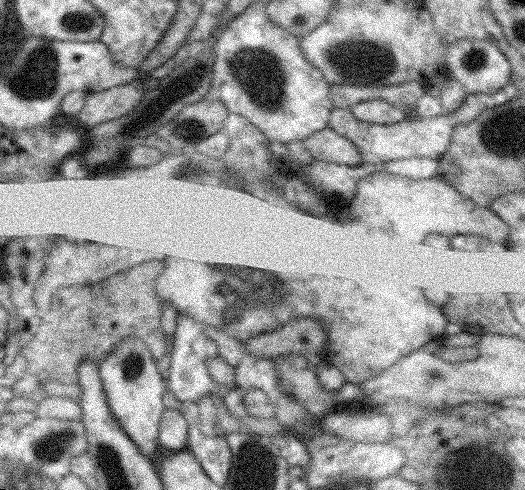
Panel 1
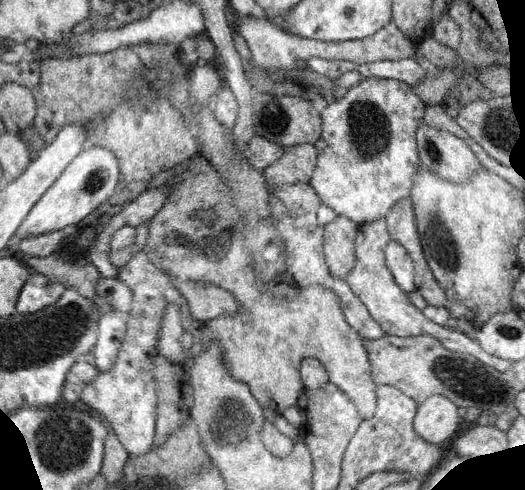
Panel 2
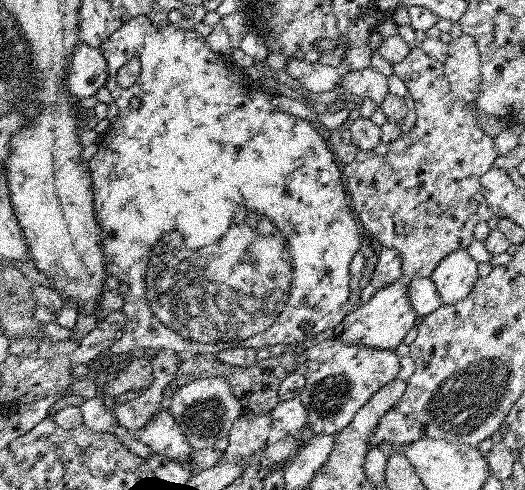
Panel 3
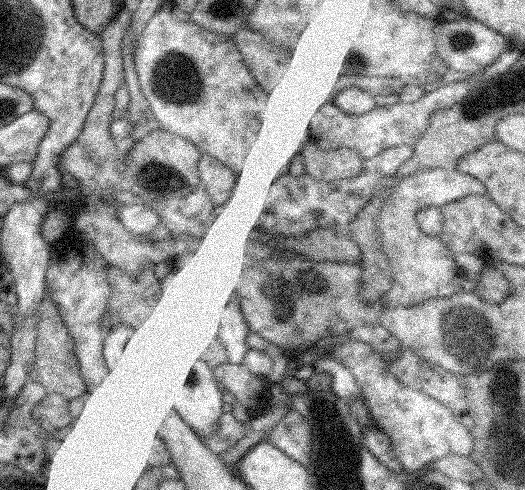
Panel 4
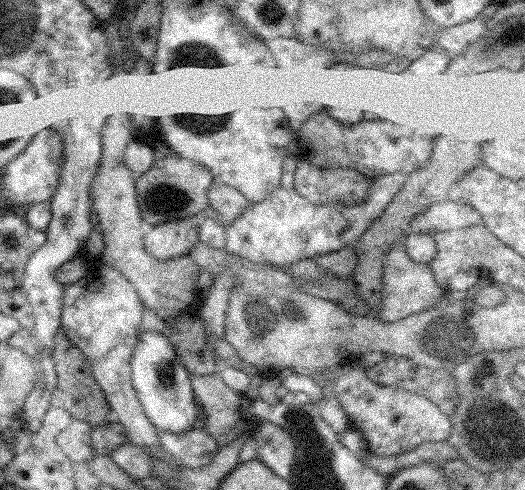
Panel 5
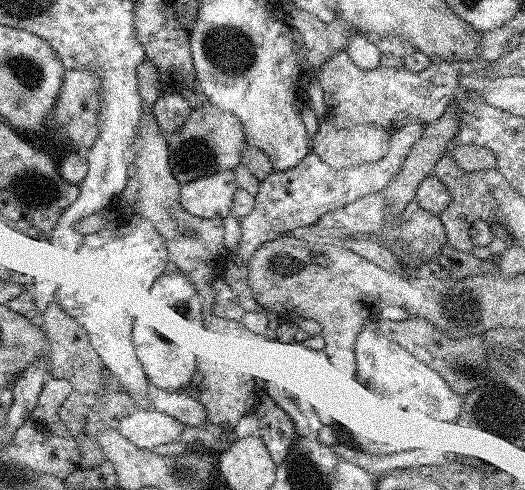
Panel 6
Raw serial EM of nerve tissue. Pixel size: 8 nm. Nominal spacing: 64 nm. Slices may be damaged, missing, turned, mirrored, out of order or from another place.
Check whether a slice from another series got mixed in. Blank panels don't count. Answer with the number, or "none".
3

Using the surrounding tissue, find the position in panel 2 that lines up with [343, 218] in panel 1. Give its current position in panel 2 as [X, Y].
[278, 282]

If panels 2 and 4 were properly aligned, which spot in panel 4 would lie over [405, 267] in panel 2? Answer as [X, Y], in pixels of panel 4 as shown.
[356, 101]

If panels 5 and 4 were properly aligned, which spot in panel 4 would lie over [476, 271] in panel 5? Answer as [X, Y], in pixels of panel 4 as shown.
[484, 249]

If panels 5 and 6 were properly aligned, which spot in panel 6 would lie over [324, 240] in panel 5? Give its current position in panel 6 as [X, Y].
[342, 198]

